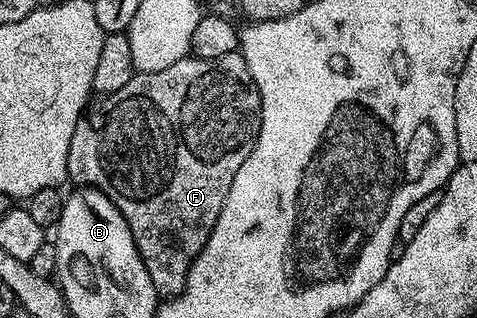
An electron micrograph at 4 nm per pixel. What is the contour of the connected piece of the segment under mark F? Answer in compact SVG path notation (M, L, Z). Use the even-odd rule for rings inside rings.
M239 52L222 55L216 59L202 59L187 55L176 63L165 67L162 71L149 73L137 72L120 91L113 94L97 96L78 119L78 127L74 127L74 139L70 139L70 155L68 156L68 181L76 187L101 189L116 204L118 211L126 219L130 231L134 235L134 243L142 255L142 263L146 263L146 271L150 271L150 279L154 279L157 294L165 298L176 296L184 290L190 267L194 259L206 247L206 239L210 239L210 231L214 231L214 223L218 223L218 215L222 211L222 203L226 203L226 195L230 191L230 183L234 183L234 175L242 163L254 151L258 131L260 130L260 96L258 87L250 75L250 67L246 67L246 59Z

